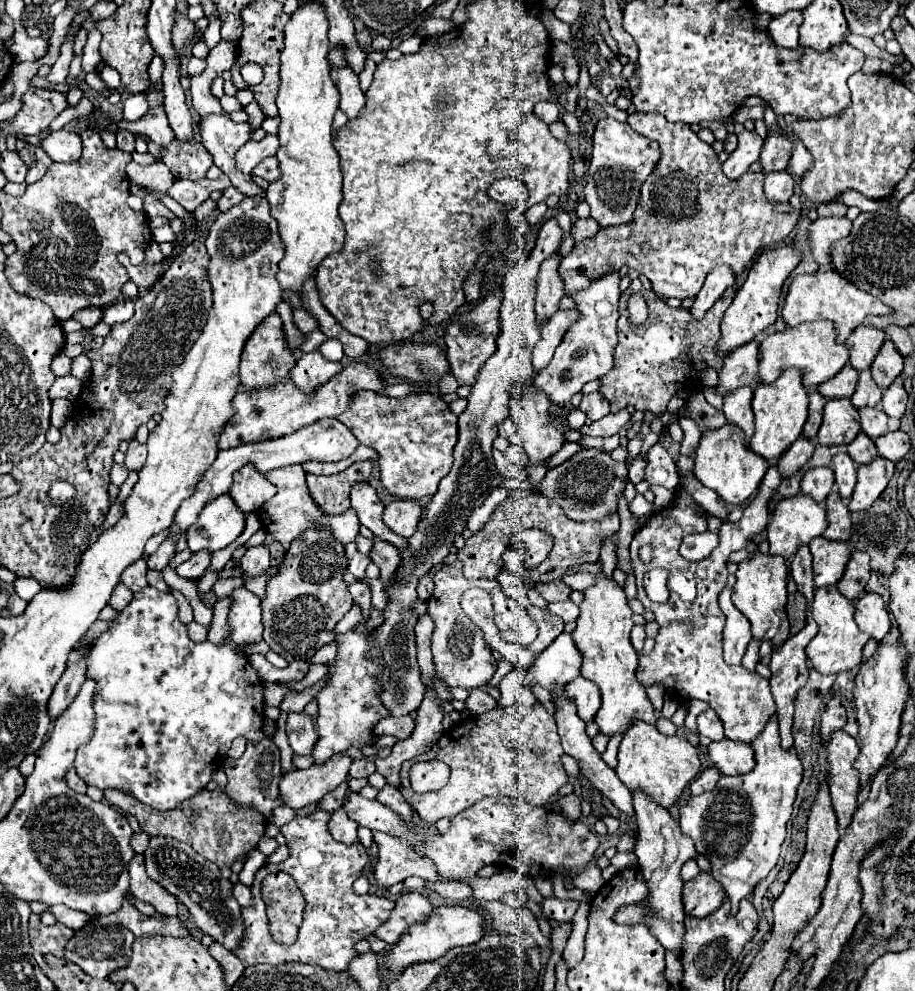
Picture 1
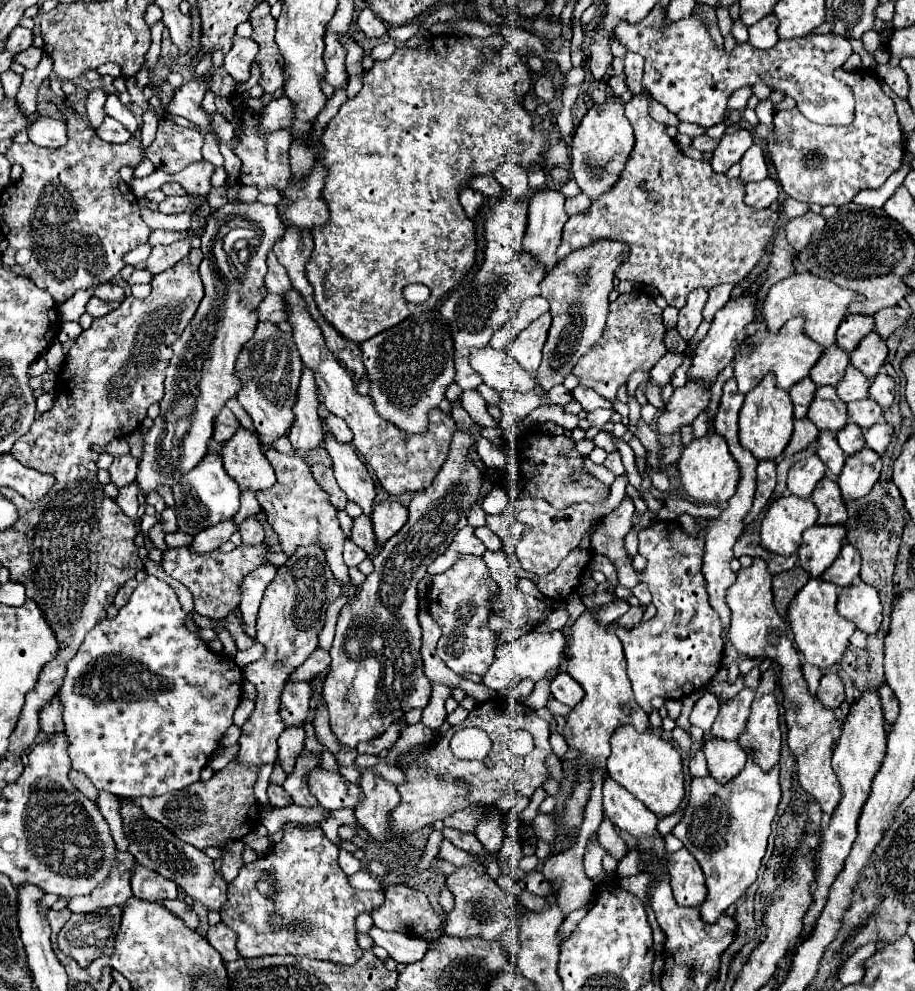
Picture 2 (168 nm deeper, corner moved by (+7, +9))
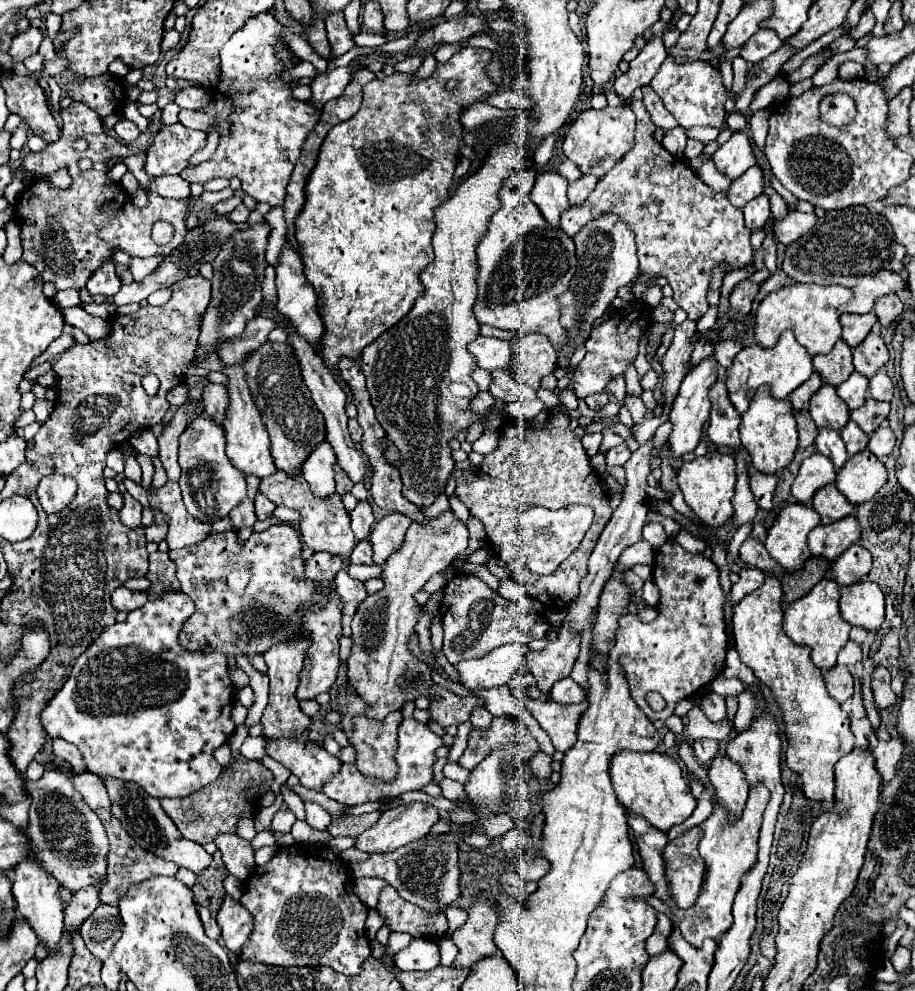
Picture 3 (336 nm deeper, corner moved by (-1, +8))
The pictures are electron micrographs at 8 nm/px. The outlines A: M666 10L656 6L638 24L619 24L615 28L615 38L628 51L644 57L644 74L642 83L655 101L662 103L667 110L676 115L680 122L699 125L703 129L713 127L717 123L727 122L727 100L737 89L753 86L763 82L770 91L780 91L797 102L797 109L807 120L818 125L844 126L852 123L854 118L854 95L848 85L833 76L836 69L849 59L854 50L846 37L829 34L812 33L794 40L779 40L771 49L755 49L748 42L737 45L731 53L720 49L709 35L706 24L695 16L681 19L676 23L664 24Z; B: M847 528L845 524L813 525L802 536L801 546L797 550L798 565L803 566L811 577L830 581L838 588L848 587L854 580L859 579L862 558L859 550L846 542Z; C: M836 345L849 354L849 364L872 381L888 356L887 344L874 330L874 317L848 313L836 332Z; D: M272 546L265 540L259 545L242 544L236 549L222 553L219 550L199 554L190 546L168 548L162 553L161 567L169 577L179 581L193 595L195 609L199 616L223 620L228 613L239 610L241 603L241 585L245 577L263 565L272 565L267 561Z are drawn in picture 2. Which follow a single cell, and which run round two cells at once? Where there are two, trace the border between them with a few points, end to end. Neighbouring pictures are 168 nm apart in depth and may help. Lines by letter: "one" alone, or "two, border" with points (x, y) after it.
A: one
B: two, border (845, 541), (832, 563), (820, 577)
C: two, border (873, 330), (860, 341), (849, 354)
D: one

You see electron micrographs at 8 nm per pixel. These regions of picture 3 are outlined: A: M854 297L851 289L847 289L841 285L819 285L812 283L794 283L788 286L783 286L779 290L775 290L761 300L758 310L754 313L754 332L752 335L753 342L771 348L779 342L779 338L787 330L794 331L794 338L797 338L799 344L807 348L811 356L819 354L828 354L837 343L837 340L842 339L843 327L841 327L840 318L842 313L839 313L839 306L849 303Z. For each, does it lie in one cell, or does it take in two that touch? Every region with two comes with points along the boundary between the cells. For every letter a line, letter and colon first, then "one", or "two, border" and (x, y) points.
A: one

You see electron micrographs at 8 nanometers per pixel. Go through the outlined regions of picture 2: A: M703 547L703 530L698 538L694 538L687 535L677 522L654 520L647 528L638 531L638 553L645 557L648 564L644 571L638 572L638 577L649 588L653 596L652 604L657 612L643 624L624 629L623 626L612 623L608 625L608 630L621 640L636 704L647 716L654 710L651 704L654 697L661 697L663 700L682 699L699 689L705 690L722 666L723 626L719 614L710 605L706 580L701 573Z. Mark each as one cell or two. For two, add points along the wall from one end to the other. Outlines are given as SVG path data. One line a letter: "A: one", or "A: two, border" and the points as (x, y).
A: one

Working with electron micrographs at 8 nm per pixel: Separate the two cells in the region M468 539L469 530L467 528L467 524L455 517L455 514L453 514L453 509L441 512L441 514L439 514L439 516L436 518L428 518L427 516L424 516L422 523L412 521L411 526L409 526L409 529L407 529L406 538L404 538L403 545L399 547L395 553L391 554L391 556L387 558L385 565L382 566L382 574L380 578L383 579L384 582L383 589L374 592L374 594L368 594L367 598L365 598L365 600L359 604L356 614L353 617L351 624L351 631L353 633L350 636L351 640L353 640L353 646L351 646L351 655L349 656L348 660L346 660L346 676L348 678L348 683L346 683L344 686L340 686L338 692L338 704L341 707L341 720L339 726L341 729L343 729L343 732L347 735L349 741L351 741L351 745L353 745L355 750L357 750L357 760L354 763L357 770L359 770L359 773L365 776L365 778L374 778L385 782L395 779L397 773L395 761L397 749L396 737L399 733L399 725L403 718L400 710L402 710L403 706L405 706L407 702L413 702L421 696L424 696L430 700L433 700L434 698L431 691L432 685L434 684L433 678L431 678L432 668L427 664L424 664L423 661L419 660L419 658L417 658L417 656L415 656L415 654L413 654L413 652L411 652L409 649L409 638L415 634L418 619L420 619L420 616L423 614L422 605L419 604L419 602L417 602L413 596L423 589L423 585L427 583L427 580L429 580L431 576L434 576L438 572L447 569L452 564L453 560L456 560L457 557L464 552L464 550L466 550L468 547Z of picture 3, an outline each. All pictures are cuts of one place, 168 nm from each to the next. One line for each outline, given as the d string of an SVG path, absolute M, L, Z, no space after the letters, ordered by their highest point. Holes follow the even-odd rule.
M453 509L436 518L424 516L422 523L412 521L403 545L382 566L383 589L368 594L359 604L351 624L351 655L346 660L346 686L366 702L364 718L384 722L388 714L402 710L407 702L424 696L433 700L432 668L409 649L409 638L416 632L422 605L413 598L427 580L447 569L468 547L467 524L458 520Z
M346 685L340 686L338 704L341 707L340 727L357 750L357 760L354 762L359 773L365 778L379 779L379 781L392 781L397 773L395 754L397 749L396 737L403 716L401 711L388 714L384 722L364 718L366 702L358 694L352 692Z

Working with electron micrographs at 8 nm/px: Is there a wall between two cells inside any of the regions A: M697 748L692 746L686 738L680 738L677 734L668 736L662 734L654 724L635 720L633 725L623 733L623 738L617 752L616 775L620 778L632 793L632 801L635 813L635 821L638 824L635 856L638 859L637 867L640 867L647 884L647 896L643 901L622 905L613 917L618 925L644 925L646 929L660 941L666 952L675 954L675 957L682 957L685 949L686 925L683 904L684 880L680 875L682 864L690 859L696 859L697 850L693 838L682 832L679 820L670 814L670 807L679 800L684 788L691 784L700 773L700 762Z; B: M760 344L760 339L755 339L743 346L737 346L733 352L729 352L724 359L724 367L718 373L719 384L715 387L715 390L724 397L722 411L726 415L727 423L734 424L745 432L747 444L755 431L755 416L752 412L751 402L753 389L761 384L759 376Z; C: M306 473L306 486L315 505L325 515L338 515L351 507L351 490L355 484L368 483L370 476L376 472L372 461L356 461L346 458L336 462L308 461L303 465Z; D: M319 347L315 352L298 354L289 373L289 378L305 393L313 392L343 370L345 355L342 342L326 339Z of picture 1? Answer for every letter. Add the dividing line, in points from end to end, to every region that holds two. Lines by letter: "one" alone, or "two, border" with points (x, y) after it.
A: two, border (631, 791), (633, 789), (641, 789), (668, 809)
B: two, border (752, 389), (748, 385), (742, 385), (722, 394)
C: two, border (354, 463), (336, 473), (307, 473)
D: two, border (318, 352), (331, 360), (343, 361)

